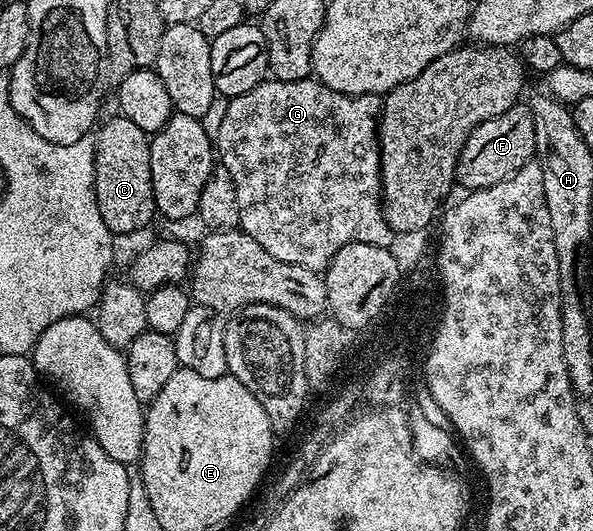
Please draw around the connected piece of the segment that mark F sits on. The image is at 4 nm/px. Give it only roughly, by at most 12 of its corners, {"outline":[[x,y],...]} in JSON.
{"outline":[[524,104],[479,123],[457,157],[456,184],[486,189],[536,152]]}

